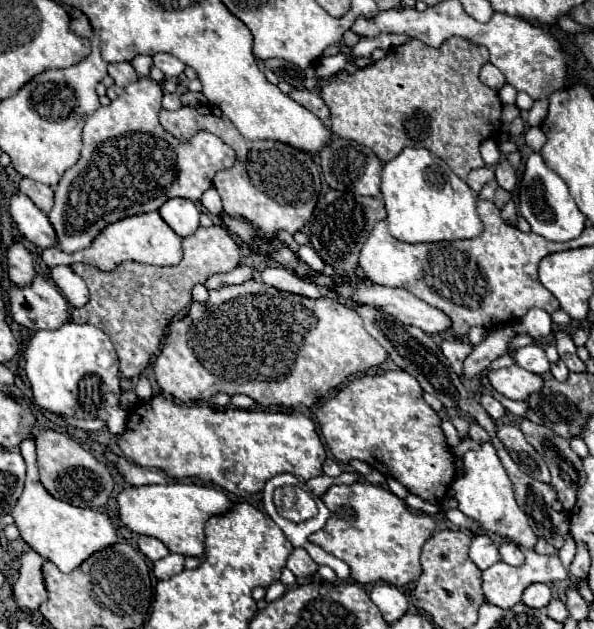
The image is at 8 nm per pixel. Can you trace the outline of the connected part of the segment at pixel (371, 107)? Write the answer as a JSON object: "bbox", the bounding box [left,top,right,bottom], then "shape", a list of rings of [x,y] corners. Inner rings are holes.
{"bbox":[321,38,501,180],"shape":[[[411,38],[409,42],[391,48],[385,58],[353,74],[339,72],[327,86],[323,86],[321,96],[331,110],[331,130],[339,138],[349,138],[371,148],[381,162],[393,160],[405,146],[429,148],[465,180],[473,168],[485,166],[479,156],[479,144],[491,138],[491,134],[495,136],[495,132],[501,132],[501,100],[495,90],[479,80],[479,70],[487,62],[487,50],[469,44],[463,38],[451,38],[441,48],[429,48],[421,40]]]}

